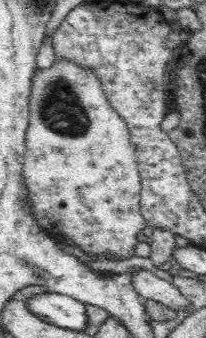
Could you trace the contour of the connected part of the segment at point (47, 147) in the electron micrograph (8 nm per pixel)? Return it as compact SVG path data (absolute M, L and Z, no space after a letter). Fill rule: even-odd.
M57 61L55 65L44 70L38 71L32 77L32 84L30 89L30 100L28 101L28 126L25 127L25 143L26 150L21 159L22 172L25 187L27 187L27 203L31 205L31 209L35 211L35 215L39 217L41 225L47 227L49 231L49 223L51 229L55 233L59 233L63 239L71 241L77 245L81 251L85 253L93 253L93 255L109 255L111 259L127 259L133 255L133 249L137 242L143 237L141 235L142 229L147 226L142 213L140 212L140 165L135 157L135 145L130 140L129 129L119 114L110 106L105 94L102 92L100 81L98 77L88 69L80 65L71 65L67 61Z

